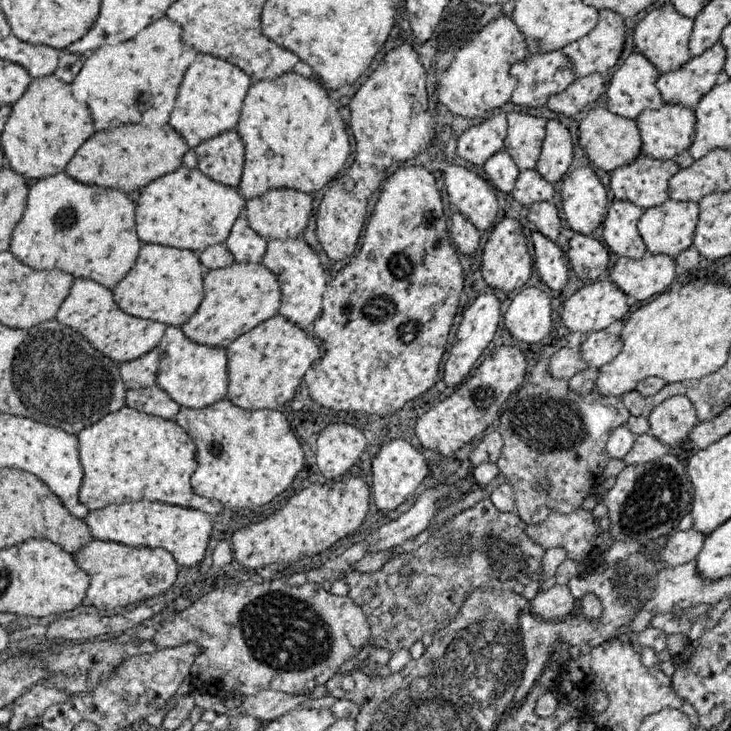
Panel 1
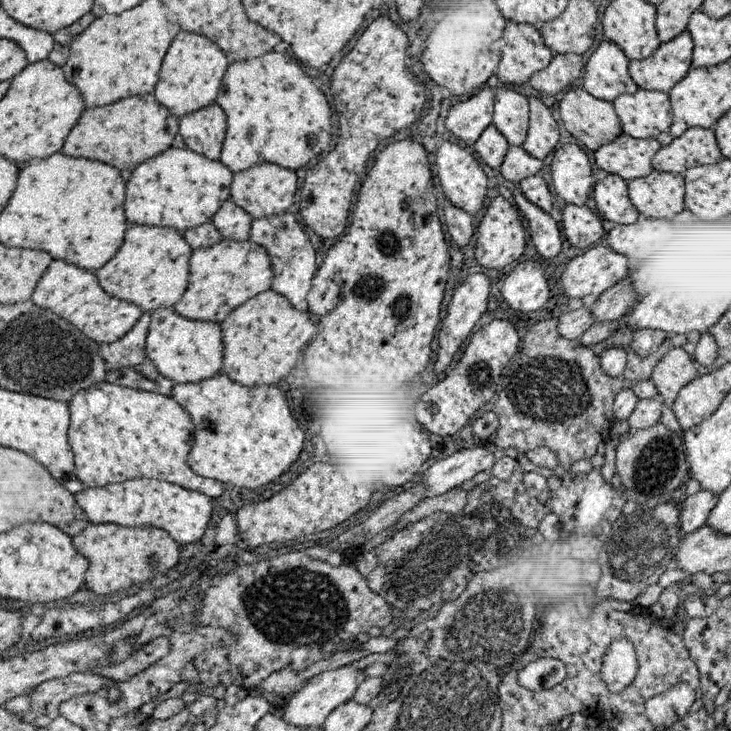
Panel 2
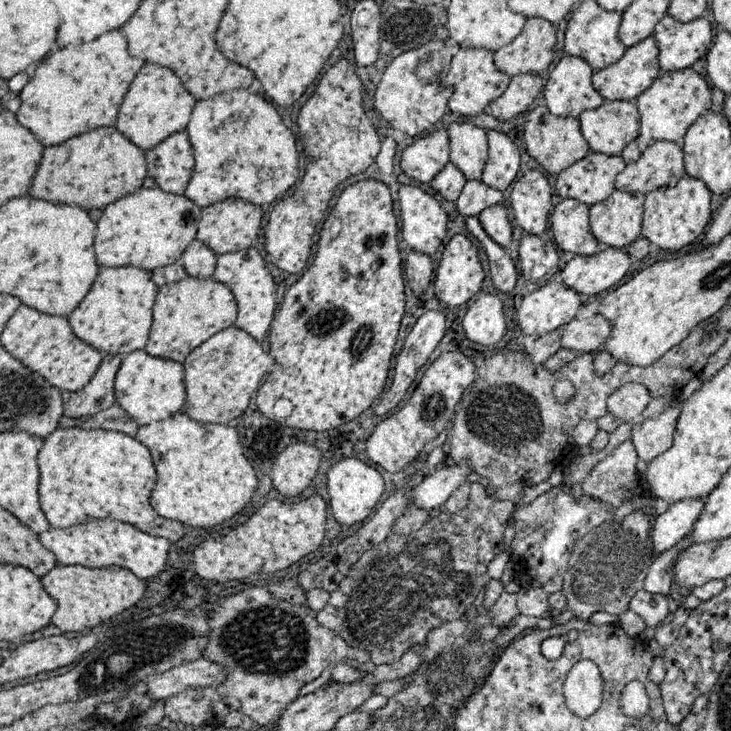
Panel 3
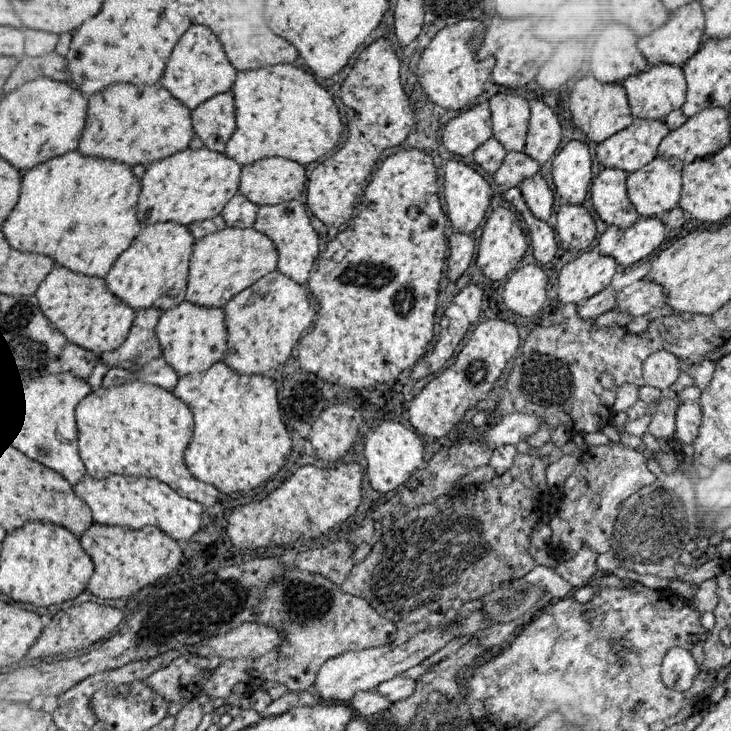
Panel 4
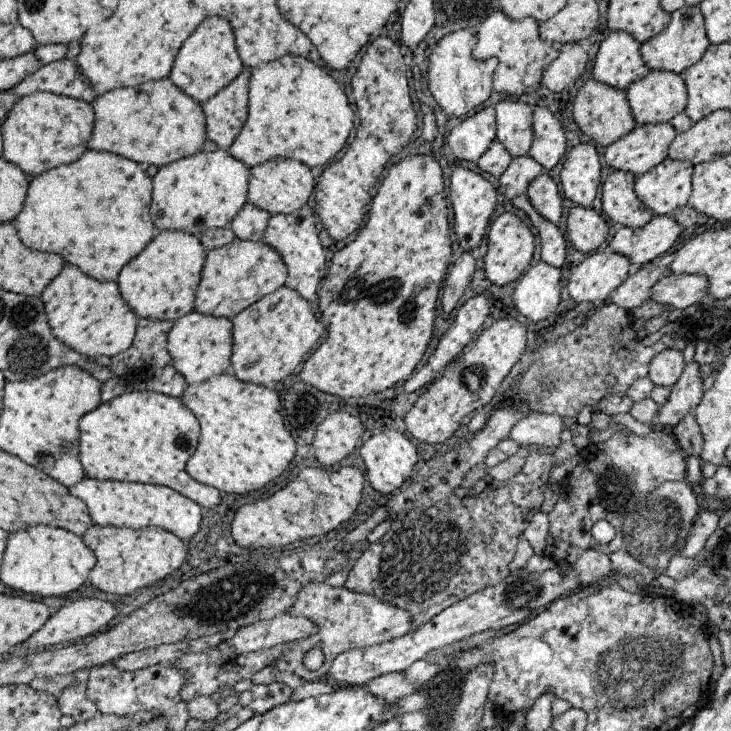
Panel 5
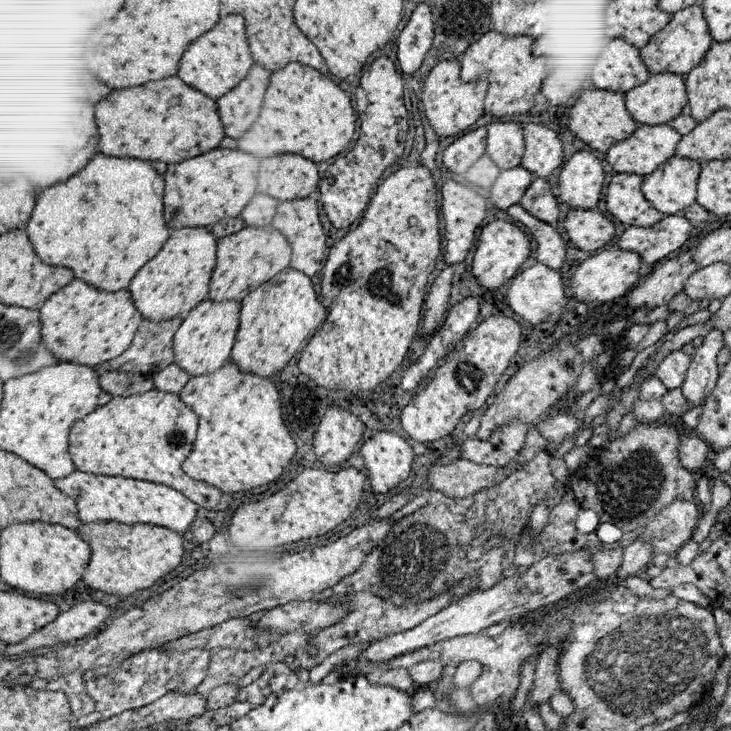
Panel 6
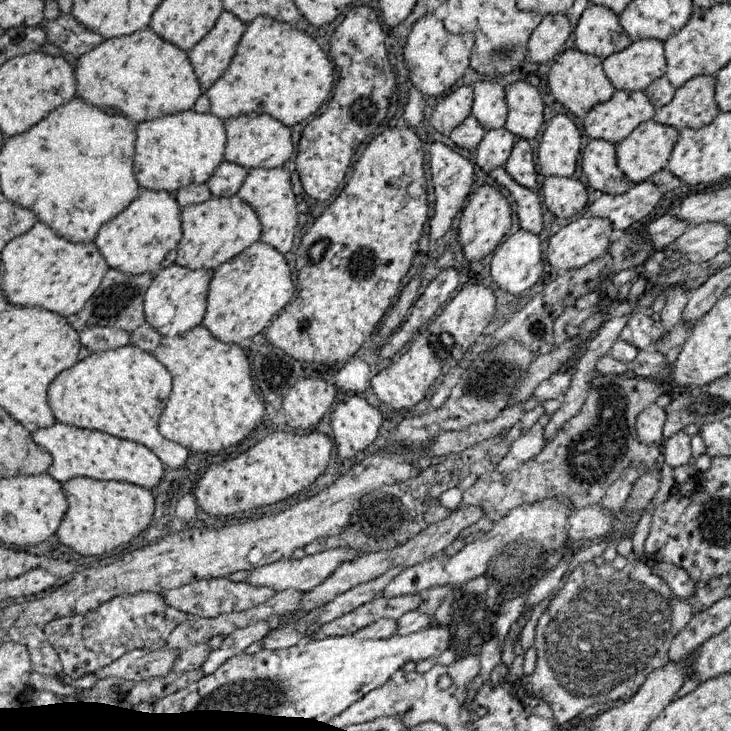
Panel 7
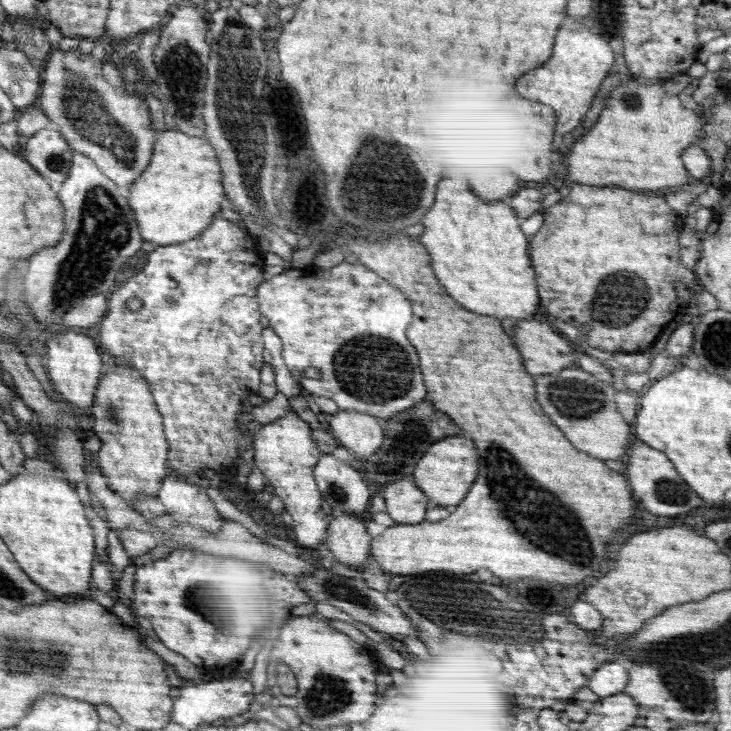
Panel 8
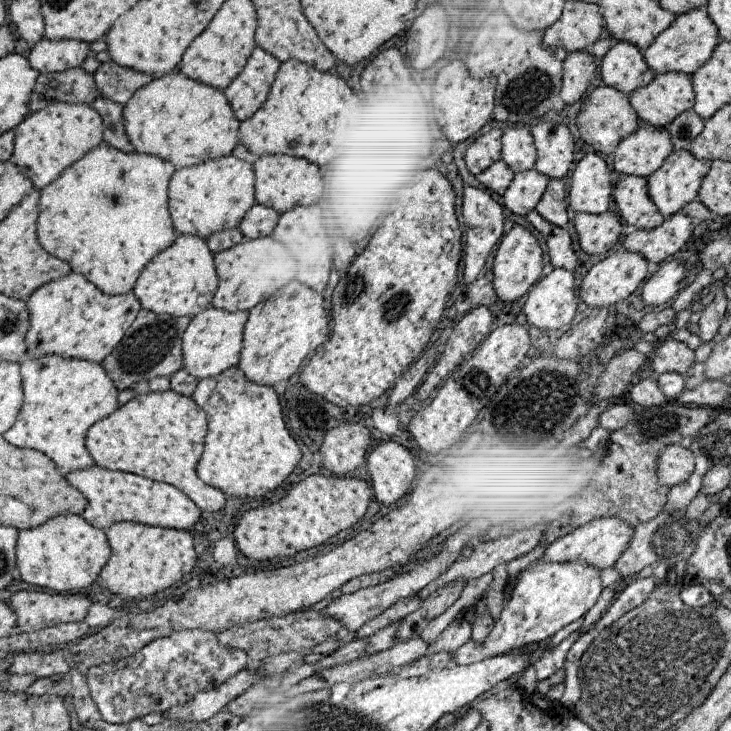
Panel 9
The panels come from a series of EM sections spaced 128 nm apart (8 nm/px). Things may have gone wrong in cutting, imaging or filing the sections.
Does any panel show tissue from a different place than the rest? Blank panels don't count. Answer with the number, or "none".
8

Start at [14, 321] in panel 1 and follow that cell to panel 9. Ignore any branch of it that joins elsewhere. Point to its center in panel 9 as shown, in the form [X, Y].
[11, 260]

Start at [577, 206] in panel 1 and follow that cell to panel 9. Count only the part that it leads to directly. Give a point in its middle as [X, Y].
[591, 192]

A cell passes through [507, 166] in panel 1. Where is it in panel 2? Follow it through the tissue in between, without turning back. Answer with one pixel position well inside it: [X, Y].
[492, 148]

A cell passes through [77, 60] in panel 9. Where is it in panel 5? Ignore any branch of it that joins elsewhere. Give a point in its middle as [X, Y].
[1, 74]

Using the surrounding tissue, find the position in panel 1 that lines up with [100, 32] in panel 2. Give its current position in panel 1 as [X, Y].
[115, 51]

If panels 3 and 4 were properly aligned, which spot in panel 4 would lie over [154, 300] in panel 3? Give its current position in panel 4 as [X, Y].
[187, 252]

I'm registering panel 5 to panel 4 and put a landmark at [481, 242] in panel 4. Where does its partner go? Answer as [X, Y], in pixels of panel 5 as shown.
[482, 243]

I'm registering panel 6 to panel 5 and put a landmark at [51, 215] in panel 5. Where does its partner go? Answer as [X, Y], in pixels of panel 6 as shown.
[59, 226]

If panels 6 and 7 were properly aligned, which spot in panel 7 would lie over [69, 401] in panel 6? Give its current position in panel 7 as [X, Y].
[44, 352]

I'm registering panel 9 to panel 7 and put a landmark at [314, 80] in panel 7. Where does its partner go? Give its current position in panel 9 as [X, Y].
[341, 121]

